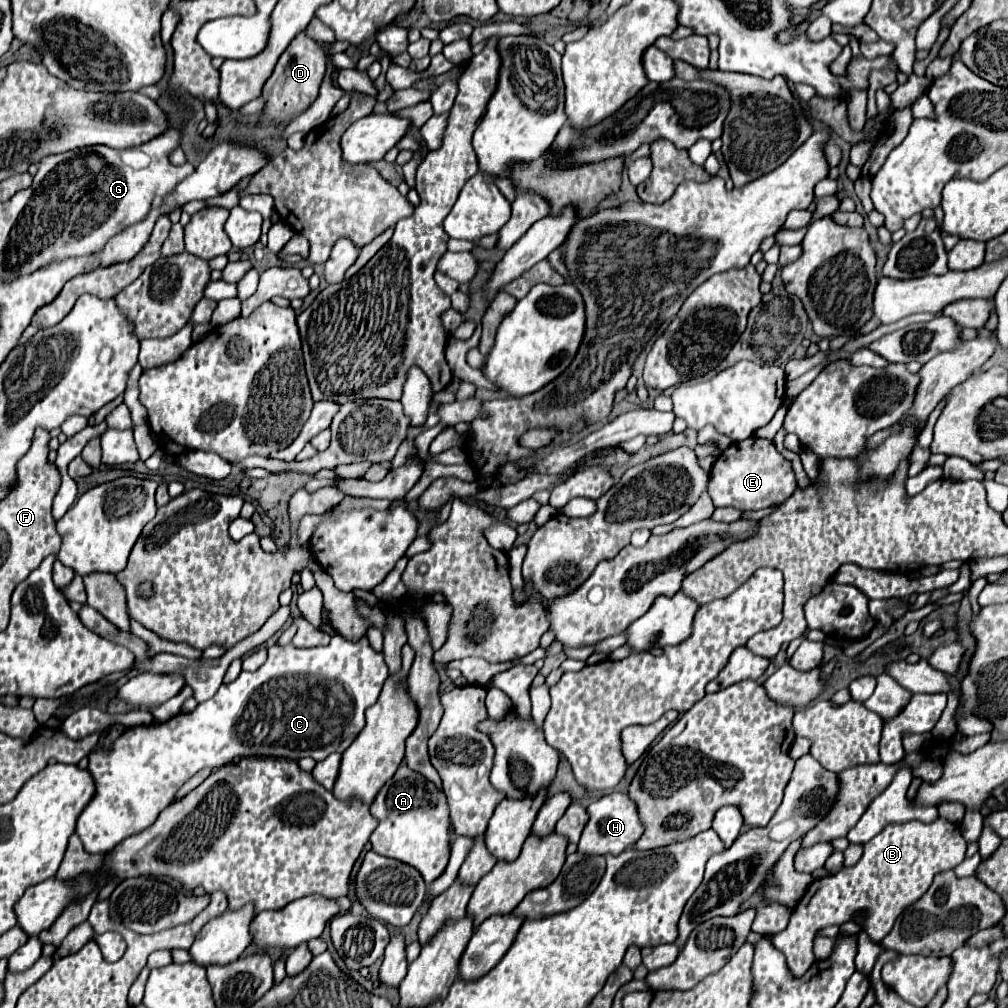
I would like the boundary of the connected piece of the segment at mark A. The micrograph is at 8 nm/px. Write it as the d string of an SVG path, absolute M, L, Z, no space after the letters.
M401 763L395 777L391 777L389 783L381 787L369 809L379 821L377 829L371 833L371 845L375 853L415 867L427 885L445 871L451 853L449 805L445 793L429 779Z

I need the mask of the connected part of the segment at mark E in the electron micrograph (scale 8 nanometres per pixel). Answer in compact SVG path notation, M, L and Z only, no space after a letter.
M749 437L747 441L739 441L729 445L717 461L711 467L711 477L709 477L709 495L713 499L715 507L735 507L739 511L757 511L757 509L767 509L773 505L785 503L797 489L797 479L791 467L791 461L785 459L773 445L773 441L759 439L759 437Z

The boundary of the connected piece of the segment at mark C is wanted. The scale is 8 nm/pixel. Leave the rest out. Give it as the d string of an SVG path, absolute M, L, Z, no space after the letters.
M335 635L327 647L311 649L273 645L267 661L257 671L241 671L233 683L223 683L219 691L209 701L199 703L195 711L179 713L165 723L129 727L113 741L109 751L95 745L87 755L87 769L93 773L95 795L87 809L77 817L77 835L81 837L85 851L109 853L125 837L141 833L153 825L157 815L173 801L177 789L203 767L217 769L231 763L235 757L251 755L287 759L313 757L315 761L321 761L333 751L343 753L365 727L365 709L377 701L385 679L387 665L383 653L375 653L367 637L353 643Z

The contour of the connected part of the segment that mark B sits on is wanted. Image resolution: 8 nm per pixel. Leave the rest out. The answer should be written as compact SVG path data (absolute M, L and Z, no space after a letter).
M937 819L933 823L921 823L921 821L909 821L909 823L901 823L901 825L887 825L881 835L875 835L871 841L867 841L863 845L863 855L861 859L853 865L853 867L843 867L837 873L817 879L807 893L801 897L801 901L797 903L797 907L793 909L791 921L787 925L785 931L777 933L771 943L775 945L775 949L779 949L789 965L789 971L793 973L793 977L801 977L805 973L805 969L809 969L815 961L813 955L813 939L815 933L819 929L819 925L843 925L847 921L853 921L853 913L865 911L867 917L863 921L863 929L869 935L869 939L873 943L881 943L883 937L891 931L897 915L911 903L915 903L931 885L933 877L939 871L947 871L947 869L955 869L965 855L965 839L961 837L959 825L949 823L947 819Z

